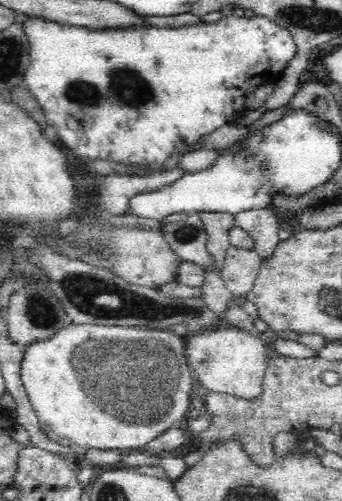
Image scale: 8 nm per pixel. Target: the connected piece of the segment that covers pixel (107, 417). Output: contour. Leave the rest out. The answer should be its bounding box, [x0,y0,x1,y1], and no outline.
[21,323,193,451]

